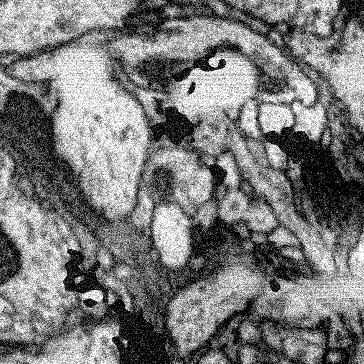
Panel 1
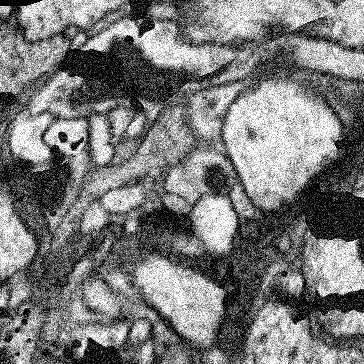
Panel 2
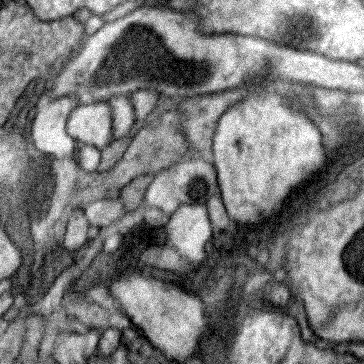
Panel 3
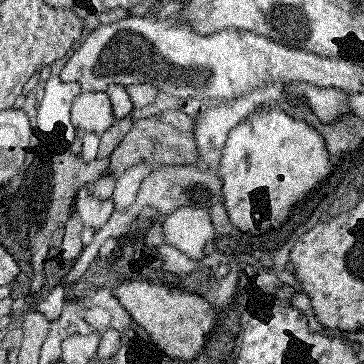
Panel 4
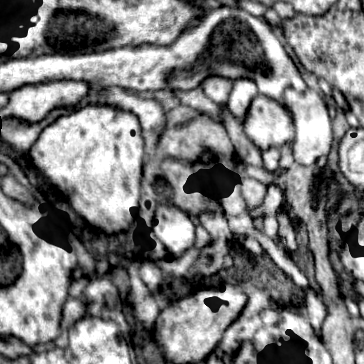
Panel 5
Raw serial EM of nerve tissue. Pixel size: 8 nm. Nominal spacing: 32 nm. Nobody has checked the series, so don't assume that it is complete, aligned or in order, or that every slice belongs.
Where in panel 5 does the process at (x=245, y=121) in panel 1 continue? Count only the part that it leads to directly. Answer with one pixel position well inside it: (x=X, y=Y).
(x=241, y=93)

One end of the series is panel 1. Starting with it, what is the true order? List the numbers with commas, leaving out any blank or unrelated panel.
1, 2, 3, 4, 5

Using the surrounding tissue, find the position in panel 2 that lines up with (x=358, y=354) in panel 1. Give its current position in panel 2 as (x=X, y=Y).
(x=31, y=348)

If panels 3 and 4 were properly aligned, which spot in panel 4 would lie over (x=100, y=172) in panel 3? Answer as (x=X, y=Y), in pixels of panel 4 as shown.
(x=98, y=161)

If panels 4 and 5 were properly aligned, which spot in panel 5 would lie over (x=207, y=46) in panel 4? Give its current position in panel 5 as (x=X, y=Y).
(x=165, y=52)

